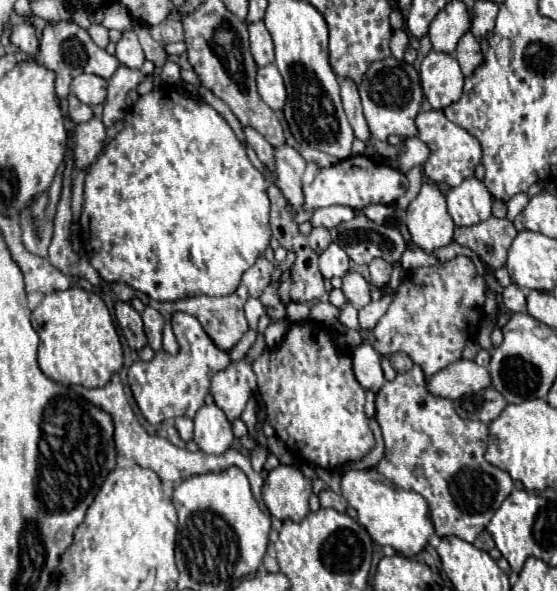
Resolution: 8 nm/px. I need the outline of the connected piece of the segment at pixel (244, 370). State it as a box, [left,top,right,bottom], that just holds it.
[211,333,267,421]

